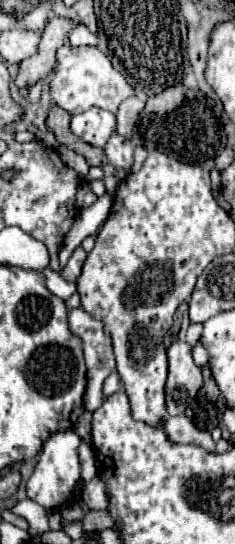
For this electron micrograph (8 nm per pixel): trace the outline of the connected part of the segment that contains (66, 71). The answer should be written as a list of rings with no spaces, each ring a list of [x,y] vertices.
[[[68,43],[58,51],[58,63],[50,83],[50,95],[54,103],[70,113],[82,113],[90,107],[100,107],[116,113],[120,103],[134,95],[126,79],[112,67],[110,59],[96,47],[70,47]]]

